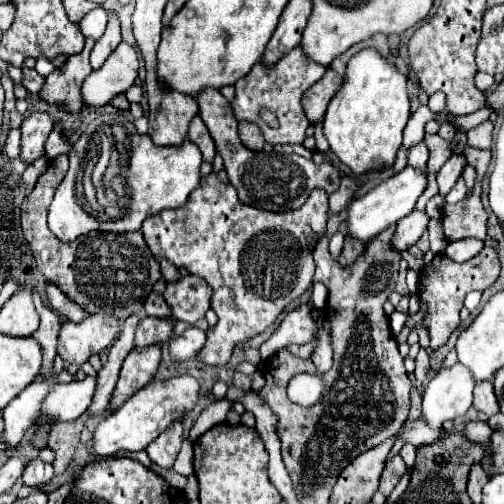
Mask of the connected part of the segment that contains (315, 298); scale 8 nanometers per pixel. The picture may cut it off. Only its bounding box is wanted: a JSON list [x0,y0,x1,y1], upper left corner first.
[312,283,328,311]

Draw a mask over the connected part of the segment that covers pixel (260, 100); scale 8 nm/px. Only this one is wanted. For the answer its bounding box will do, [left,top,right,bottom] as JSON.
[232,47,328,145]

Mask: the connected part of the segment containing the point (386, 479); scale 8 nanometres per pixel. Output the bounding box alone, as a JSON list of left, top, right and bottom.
[380,455,406,497]

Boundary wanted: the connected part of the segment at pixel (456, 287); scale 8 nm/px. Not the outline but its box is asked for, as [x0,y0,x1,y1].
[418,247,501,349]

